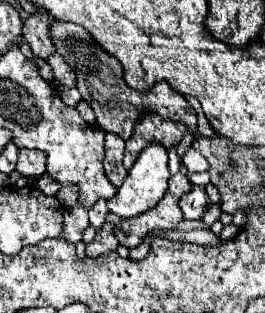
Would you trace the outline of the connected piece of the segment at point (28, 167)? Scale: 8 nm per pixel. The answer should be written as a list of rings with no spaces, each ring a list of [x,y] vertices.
[[[32,149],[18,151],[18,165],[16,171],[24,177],[40,177],[46,171],[46,155]]]

